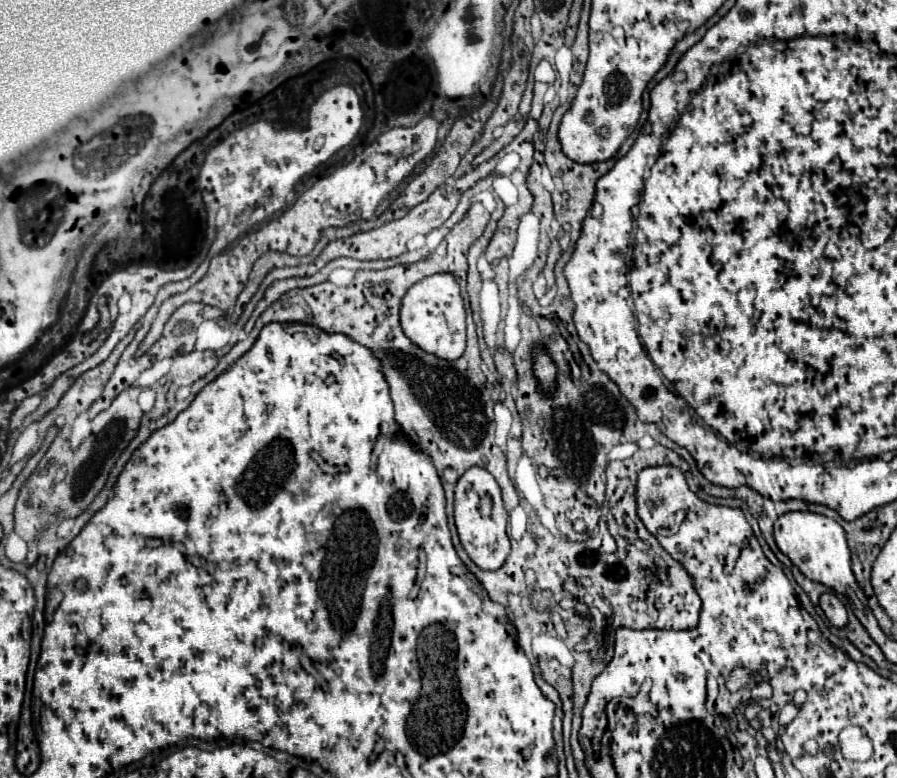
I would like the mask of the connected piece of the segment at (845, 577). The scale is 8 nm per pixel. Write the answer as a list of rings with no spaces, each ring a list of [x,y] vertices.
[[[787,512],[777,518],[773,536],[775,536],[779,550],[785,556],[789,556],[789,560],[807,578],[821,582],[841,594],[847,592],[847,582],[855,582],[845,530],[833,518],[827,518],[827,516],[815,514],[815,512]]]

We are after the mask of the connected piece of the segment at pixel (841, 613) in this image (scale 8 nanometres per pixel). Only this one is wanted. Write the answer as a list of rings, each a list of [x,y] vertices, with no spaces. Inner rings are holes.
[[[823,592],[819,596],[819,606],[821,606],[821,610],[827,616],[827,620],[833,626],[843,628],[847,624],[847,610],[845,610],[845,606],[839,602],[839,598],[833,592]]]

